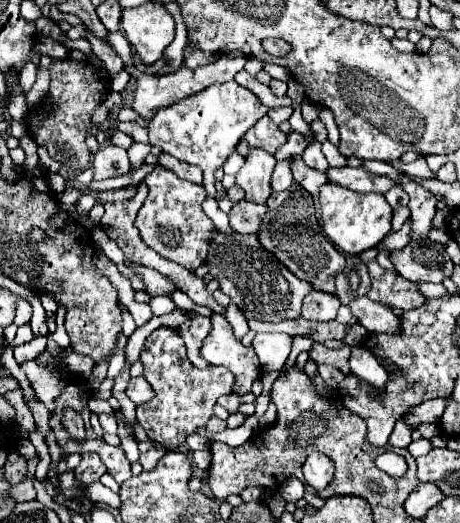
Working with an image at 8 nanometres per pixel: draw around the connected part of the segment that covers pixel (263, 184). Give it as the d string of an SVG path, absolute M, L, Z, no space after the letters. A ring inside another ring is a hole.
M253 149L245 157L245 165L237 173L237 185L245 191L247 201L267 203L271 195L271 173L277 161L263 149Z

